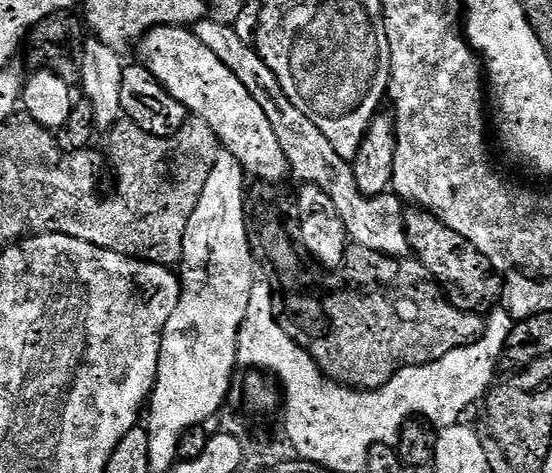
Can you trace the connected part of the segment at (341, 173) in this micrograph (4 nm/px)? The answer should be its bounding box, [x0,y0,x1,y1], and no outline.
[194,18,411,257]

